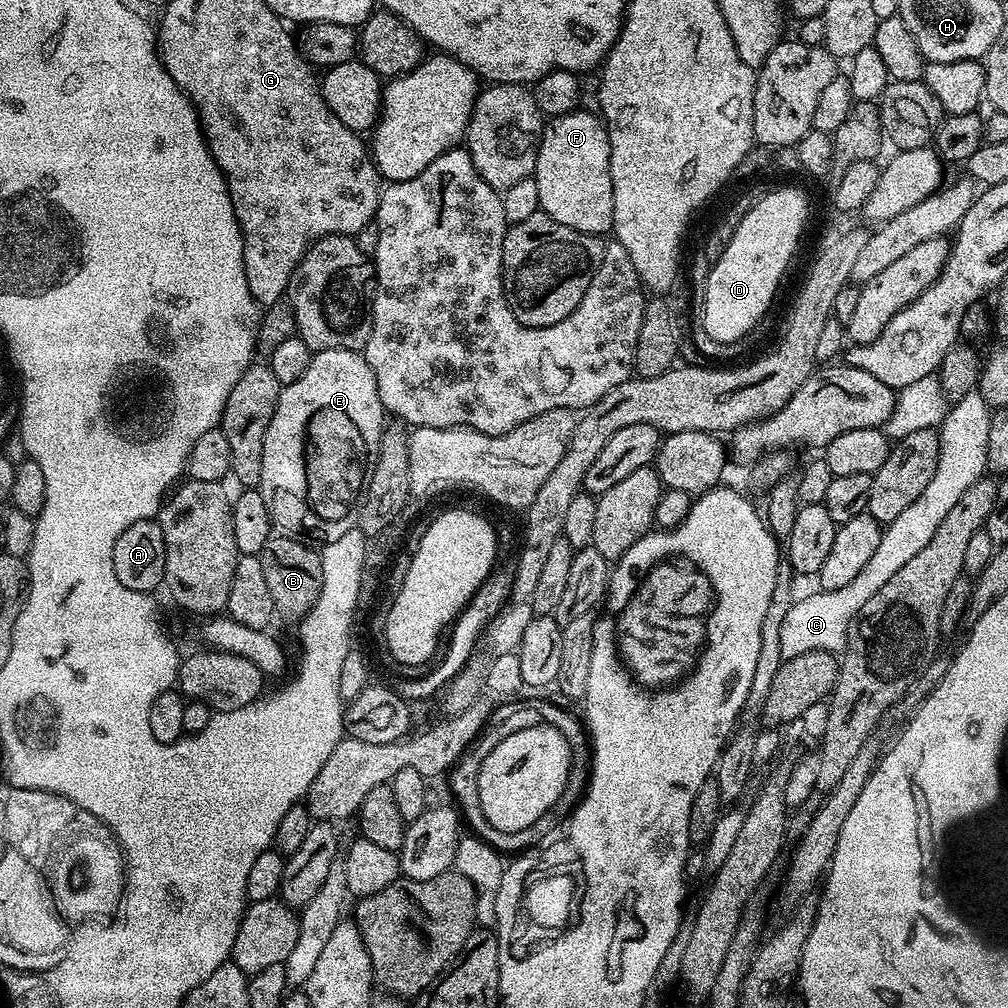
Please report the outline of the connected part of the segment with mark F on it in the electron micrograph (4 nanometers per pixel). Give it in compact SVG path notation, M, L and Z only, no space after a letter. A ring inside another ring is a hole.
M577 110L551 117L540 133L540 145L536 155L534 179L538 182L538 198L542 211L550 218L562 222L579 232L606 234L612 232L614 222L614 190L610 174L610 138L607 127L597 113Z

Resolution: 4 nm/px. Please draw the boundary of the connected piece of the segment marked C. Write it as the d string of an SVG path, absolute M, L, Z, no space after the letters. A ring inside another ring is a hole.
M979 394L963 396L949 407L947 416L938 428L940 453L938 454L938 470L934 470L934 478L930 478L926 490L922 490L922 494L918 494L918 498L914 498L914 502L910 502L910 506L906 506L906 510L902 510L902 514L898 514L898 518L894 518L894 522L883 525L878 550L874 550L874 555L867 560L866 566L862 566L861 572L847 586L842 586L839 590L826 590L825 592L816 590L813 591L813 596L808 596L805 600L797 599L793 603L792 609L782 621L780 641L785 660L814 650L840 654L847 649L848 637L855 625L856 617L860 615L862 606L866 606L866 602L870 602L870 598L874 598L874 594L878 594L878 590L882 590L882 586L886 586L886 582L890 582L890 578L894 574L898 574L898 570L902 570L902 566L906 566L906 562L910 562L910 558L914 558L914 554L918 554L929 544L930 538L934 538L934 533L938 530L942 518L946 518L948 511L958 503L958 498L962 498L962 493L968 487L974 486L974 482L978 482L985 475L988 466L986 462L986 450L988 449L986 434L990 434L989 415L990 406Z

